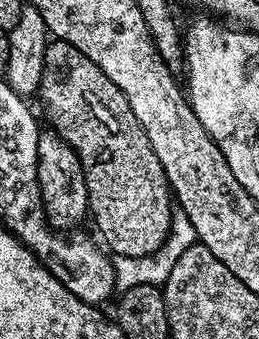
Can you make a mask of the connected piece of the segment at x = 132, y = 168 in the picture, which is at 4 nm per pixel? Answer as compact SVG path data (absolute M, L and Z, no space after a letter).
M53 39L43 59L40 97L49 116L48 124L79 155L89 192L91 221L93 217L98 231L105 236L104 244L116 256L151 256L158 252L170 235L175 201L163 163L159 163L155 151L151 151L151 143L143 127L139 127L139 119L135 119L135 111L131 111L125 93L119 91L119 87L115 87L115 83L111 83L111 79L107 79L107 75L103 75L103 71L95 67L87 55L83 55L83 51L71 43Z

